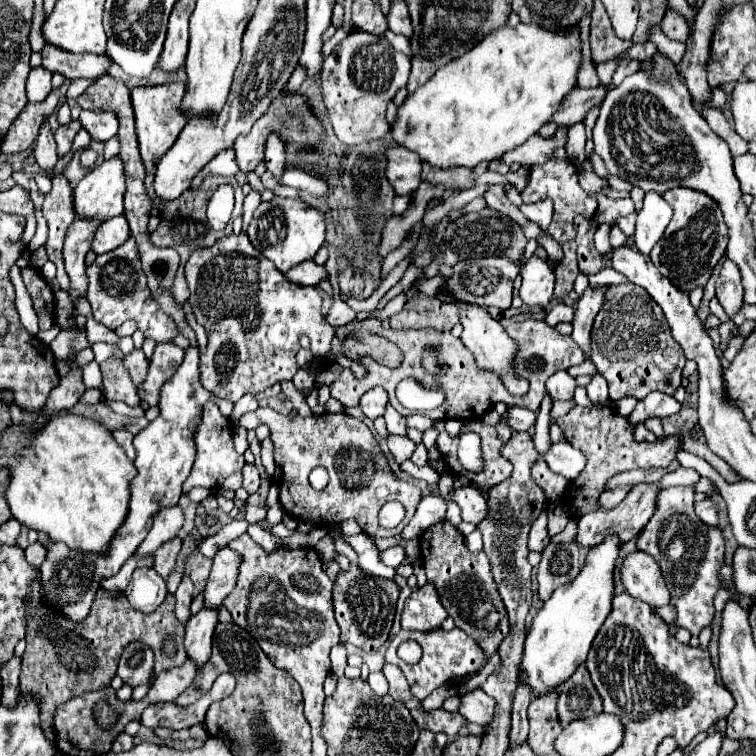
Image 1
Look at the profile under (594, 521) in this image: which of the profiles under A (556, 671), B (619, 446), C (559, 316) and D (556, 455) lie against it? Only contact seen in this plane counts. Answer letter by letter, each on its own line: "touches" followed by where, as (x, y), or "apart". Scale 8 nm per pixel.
A: touches (606, 537)
B: touches (591, 511)
C: apart
D: apart

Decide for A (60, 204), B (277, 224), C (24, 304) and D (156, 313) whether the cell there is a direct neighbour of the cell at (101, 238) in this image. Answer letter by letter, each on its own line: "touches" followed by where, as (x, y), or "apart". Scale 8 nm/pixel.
A: apart
B: apart
C: apart
D: touches (115, 248)

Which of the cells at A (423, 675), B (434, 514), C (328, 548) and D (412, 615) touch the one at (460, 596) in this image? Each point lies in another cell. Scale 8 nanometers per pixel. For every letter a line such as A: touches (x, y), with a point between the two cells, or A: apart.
A: touches (473, 641)
B: touches (429, 526)
C: apart
D: touches (439, 598)

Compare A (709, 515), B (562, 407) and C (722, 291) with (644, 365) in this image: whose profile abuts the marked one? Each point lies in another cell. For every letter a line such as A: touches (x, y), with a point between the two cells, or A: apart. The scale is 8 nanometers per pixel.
A: apart
B: apart
C: apart

